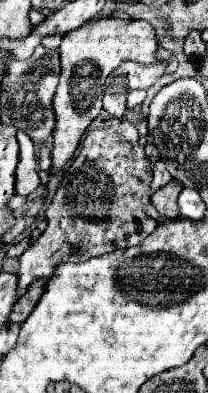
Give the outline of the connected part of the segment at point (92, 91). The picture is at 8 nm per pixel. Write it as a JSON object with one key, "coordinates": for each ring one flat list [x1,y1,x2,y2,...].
{"coordinates":[[105,16,91,20,81,28,63,36,63,42,59,46,61,78,53,96,57,126,53,132,55,146,51,152,51,160,53,160,51,170,59,170,73,156,83,132,93,122,93,118,99,116,99,112,103,110,101,102,103,102,103,86,107,76,123,60,135,60,141,64,159,62,155,58,155,50,157,50,155,30,145,20,123,20,115,16]]}

